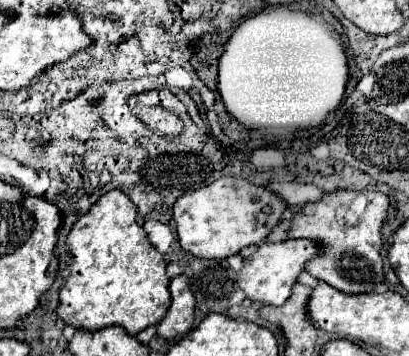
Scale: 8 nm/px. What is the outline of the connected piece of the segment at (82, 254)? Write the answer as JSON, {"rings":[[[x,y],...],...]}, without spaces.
{"rings":[[[121,189],[107,191],[83,217],[79,217],[67,237],[67,245],[73,261],[69,265],[67,283],[59,293],[61,303],[57,307],[57,317],[63,323],[71,323],[73,327],[89,331],[121,325],[129,335],[137,335],[145,327],[157,325],[165,317],[171,305],[167,261],[163,253],[149,243],[147,233],[137,223],[137,207]]]}

